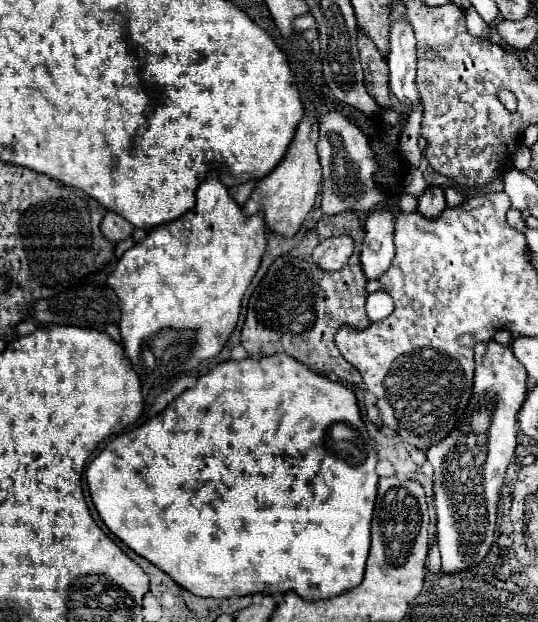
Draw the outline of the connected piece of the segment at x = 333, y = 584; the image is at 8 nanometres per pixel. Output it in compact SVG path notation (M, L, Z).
M274 353L262 359L242 359L218 363L210 373L198 377L196 387L176 397L160 415L144 425L126 431L112 439L104 451L88 465L86 481L90 497L100 519L106 527L136 555L148 559L152 565L170 575L178 585L198 597L240 597L240 595L274 595L274 593L298 593L304 601L320 601L342 595L360 585L364 577L364 565L371 542L372 513L376 503L378 475L376 475L376 449L370 441L368 429L360 417L358 401L352 389L338 381L310 371L296 359Z

